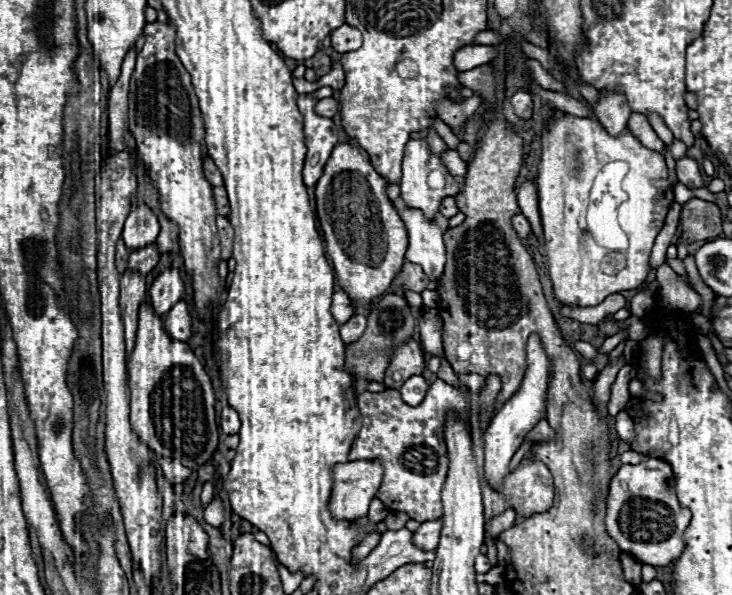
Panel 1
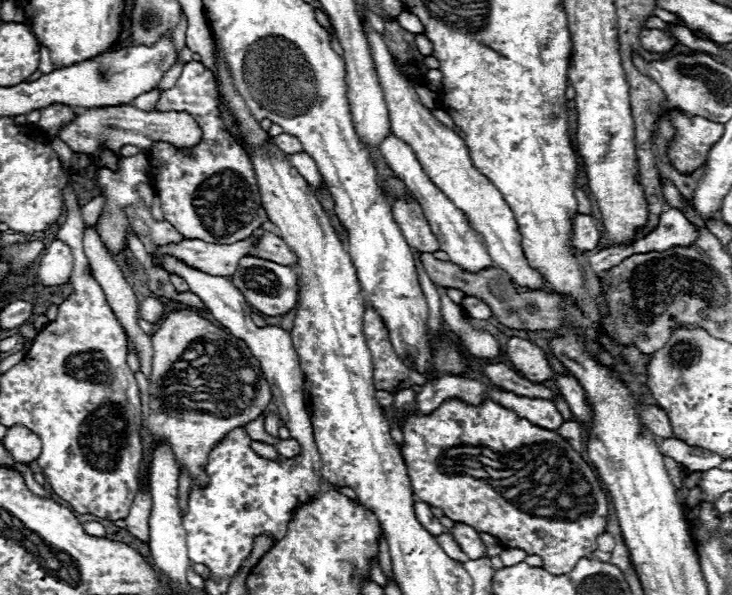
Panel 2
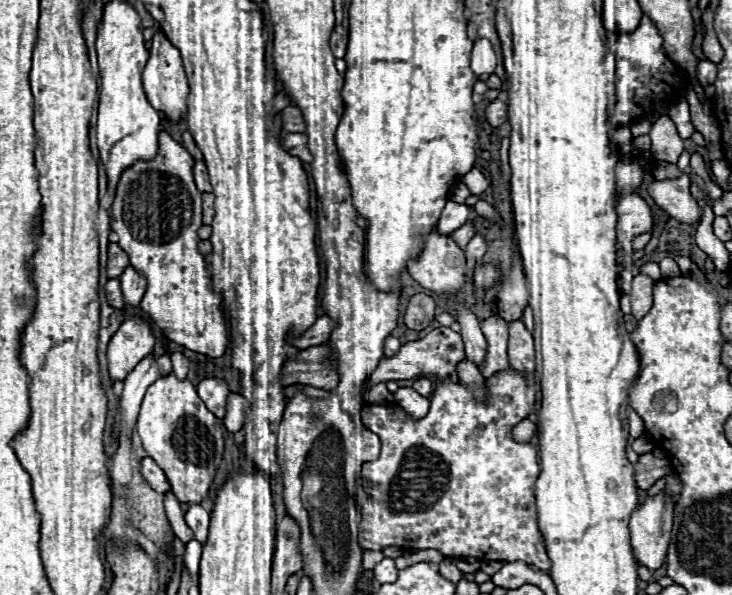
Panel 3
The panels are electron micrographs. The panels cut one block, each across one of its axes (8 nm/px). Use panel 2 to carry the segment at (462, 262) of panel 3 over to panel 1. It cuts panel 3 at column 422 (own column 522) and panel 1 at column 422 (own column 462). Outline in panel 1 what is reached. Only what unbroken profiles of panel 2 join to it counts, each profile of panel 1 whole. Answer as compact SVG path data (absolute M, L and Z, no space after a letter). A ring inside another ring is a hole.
M410 140L406 144L406 152L404 152L404 160L402 160L400 188L402 188L402 192L400 192L402 202L408 208L422 210L428 220L432 220L438 214L438 206L440 206L440 200L444 200L444 196L452 196L458 192L458 188L454 186L454 176L450 176L448 170L442 166L440 158L434 156L426 148L424 140Z

